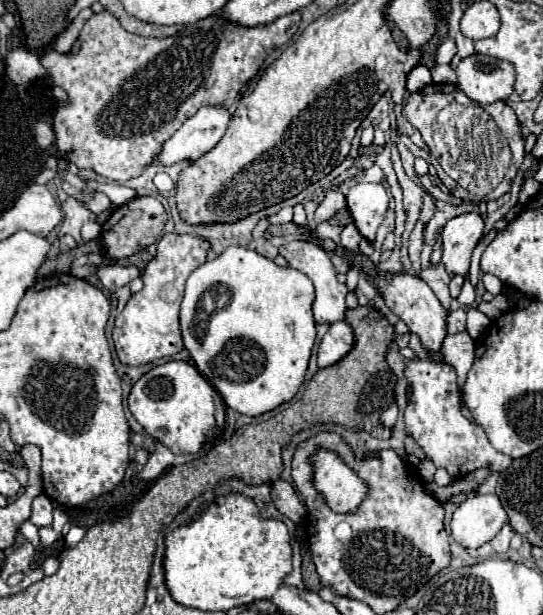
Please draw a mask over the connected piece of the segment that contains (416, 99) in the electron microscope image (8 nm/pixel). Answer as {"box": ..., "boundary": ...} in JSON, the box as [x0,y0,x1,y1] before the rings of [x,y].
{"box":[405,84,465,148],"boundary":[[[429,84],[423,90],[411,94],[405,104],[405,116],[407,120],[421,132],[425,144],[433,148],[433,136],[431,136],[431,124],[439,110],[449,106],[451,102],[465,104],[465,94],[453,86],[453,84]]]}

